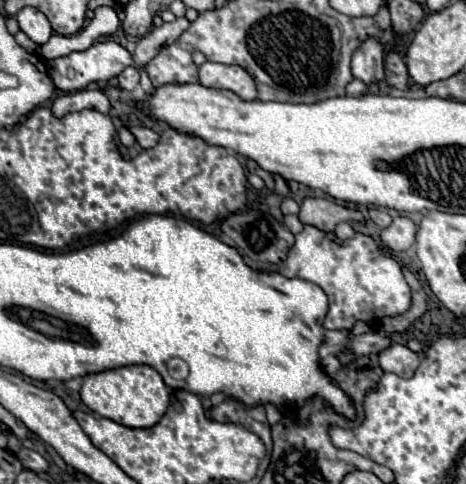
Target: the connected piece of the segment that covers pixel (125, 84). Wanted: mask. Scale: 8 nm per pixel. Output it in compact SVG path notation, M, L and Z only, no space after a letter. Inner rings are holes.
M132 66L118 74L118 82L120 82L120 86L122 86L124 90L134 90L134 88L138 86L138 80L140 80L140 74L138 74L138 70L132 68Z

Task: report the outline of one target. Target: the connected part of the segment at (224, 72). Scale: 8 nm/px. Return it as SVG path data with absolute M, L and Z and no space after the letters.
M204 62L200 66L200 84L218 90L232 90L242 100L256 100L258 90L254 78L242 66L228 66L218 62Z

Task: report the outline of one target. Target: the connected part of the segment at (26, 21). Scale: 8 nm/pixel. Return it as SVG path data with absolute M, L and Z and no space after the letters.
M32 6L22 8L22 10L16 14L16 20L18 20L20 30L26 32L28 38L34 40L36 44L44 44L44 42L52 36L50 22L46 20L46 16L44 16L38 8L32 8Z

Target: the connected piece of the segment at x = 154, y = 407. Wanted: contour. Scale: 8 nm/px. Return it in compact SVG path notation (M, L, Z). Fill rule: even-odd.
M142 364L142 366L122 366L84 376L80 398L92 412L110 418L118 424L130 428L150 428L164 416L170 404L170 390L164 384L162 376L152 366Z

